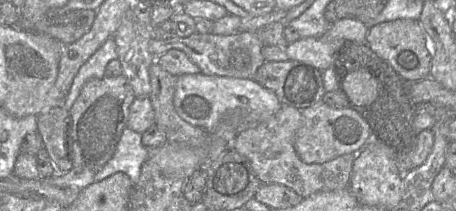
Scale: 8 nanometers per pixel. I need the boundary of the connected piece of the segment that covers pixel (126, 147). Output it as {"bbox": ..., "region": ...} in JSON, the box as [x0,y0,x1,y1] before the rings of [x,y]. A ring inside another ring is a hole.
{"bbox":[93,126,149,184],"region":[[[126,126],[122,131],[114,155],[96,173],[93,183],[102,181],[117,172],[123,172],[135,184],[140,177],[142,165],[149,155],[149,149],[142,144],[141,139],[141,133]]]}

